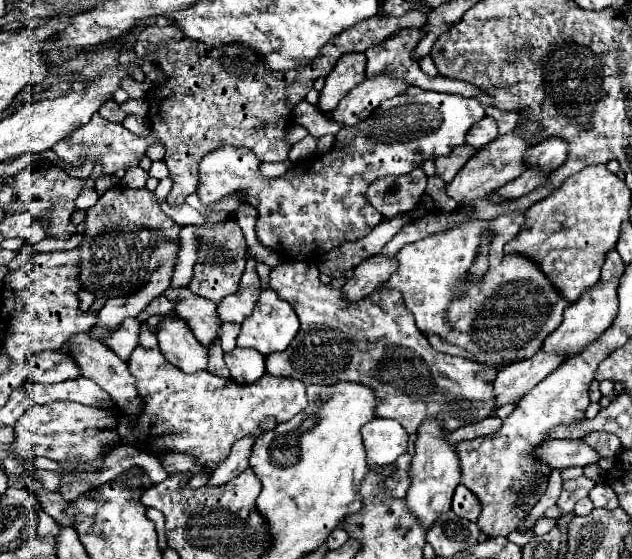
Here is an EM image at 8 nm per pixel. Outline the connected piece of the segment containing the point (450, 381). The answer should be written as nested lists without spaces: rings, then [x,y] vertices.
[[[310,261],[280,263],[270,273],[270,287],[276,289],[276,293],[294,307],[300,319],[300,331],[296,339],[290,343],[288,351],[266,357],[266,373],[294,377],[306,385],[314,383],[328,385],[338,381],[364,383],[376,391],[378,397],[376,417],[396,419],[410,435],[416,433],[422,421],[426,419],[440,419],[444,431],[454,431],[456,425],[458,427],[472,425],[492,415],[492,409],[496,407],[492,391],[496,367],[484,367],[482,363],[464,357],[434,351],[426,335],[420,335],[418,327],[414,325],[414,317],[404,307],[398,291],[384,291],[382,301],[378,305],[372,303],[368,297],[362,299],[360,303],[346,303],[342,301],[340,291],[318,281],[318,267],[316,263]]]

